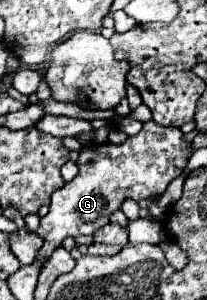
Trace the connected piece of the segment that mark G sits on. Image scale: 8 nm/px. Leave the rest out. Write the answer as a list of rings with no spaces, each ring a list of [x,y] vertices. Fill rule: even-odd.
[[[155,121],[143,123],[143,129],[123,145],[107,143],[99,153],[81,153],[77,159],[77,177],[53,193],[49,213],[41,217],[39,229],[35,231],[45,241],[35,261],[45,265],[51,253],[59,249],[67,237],[93,235],[109,223],[109,215],[117,211],[125,199],[139,201],[161,195],[167,185],[181,175],[189,155],[191,145],[183,141],[183,133],[177,127],[161,127]]]

